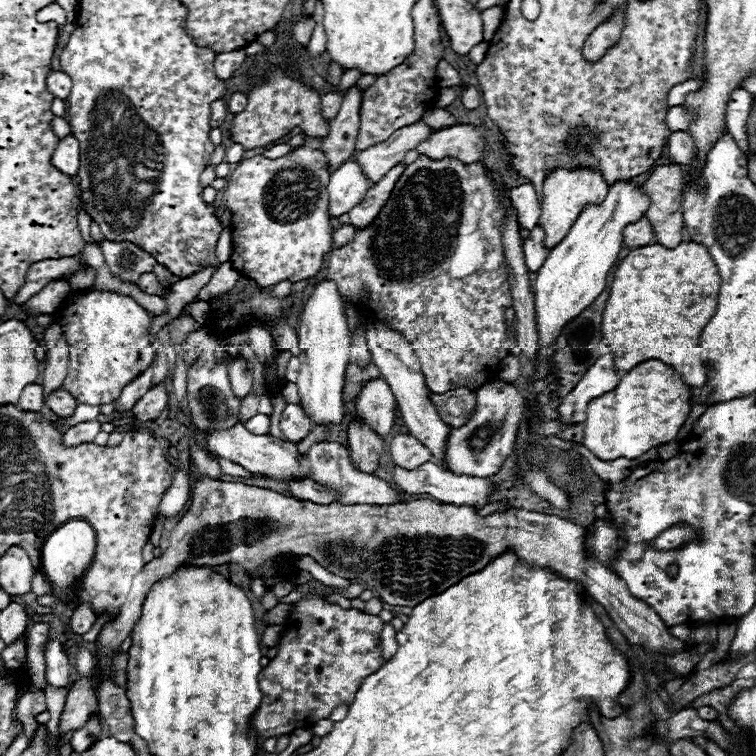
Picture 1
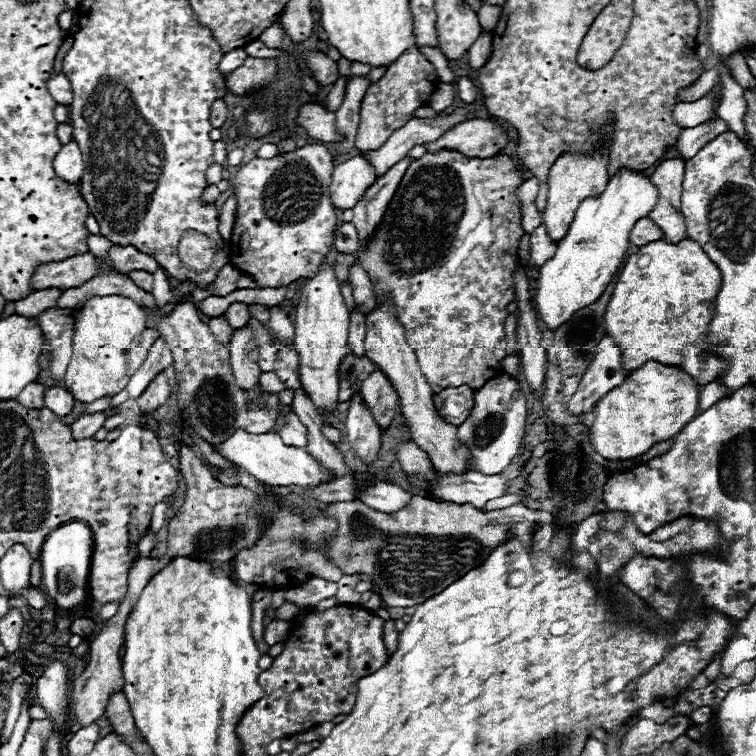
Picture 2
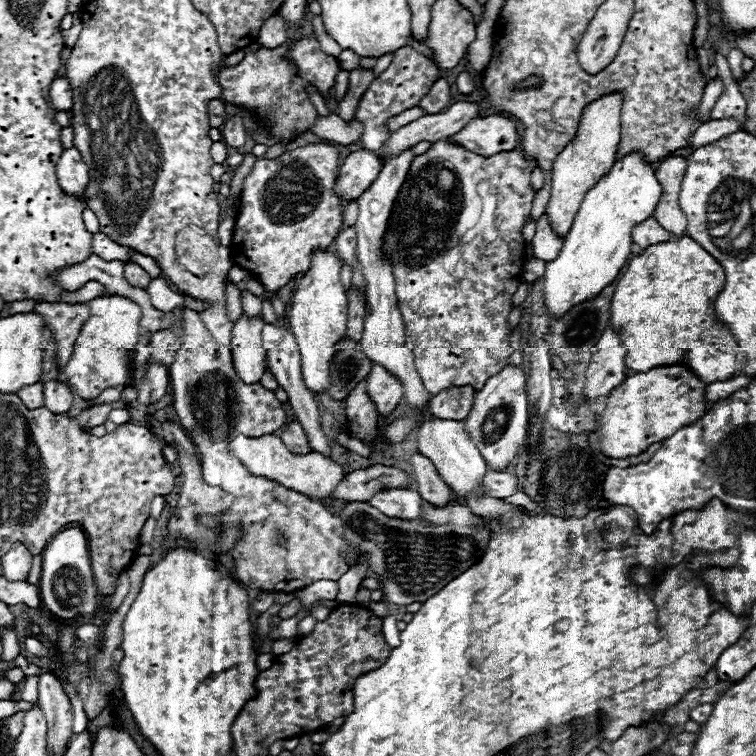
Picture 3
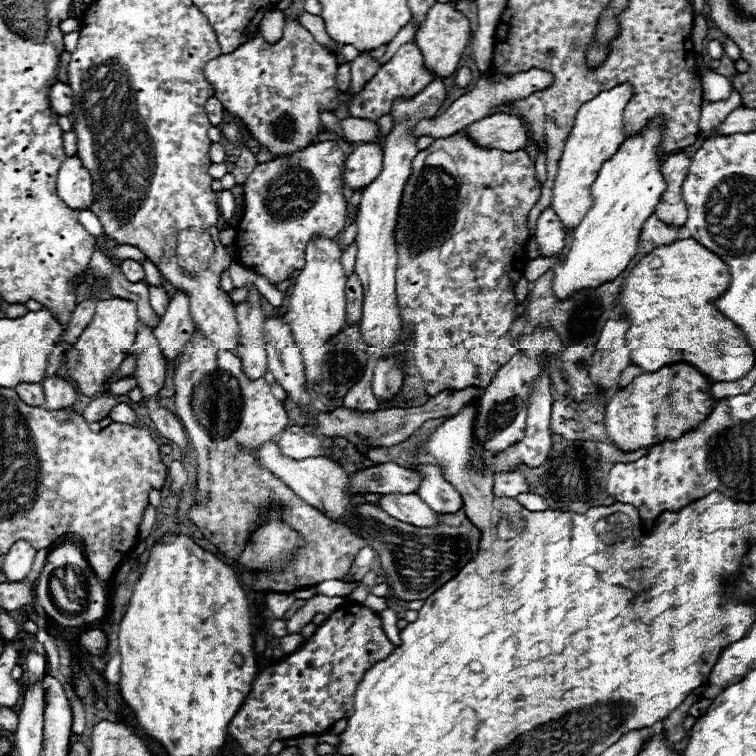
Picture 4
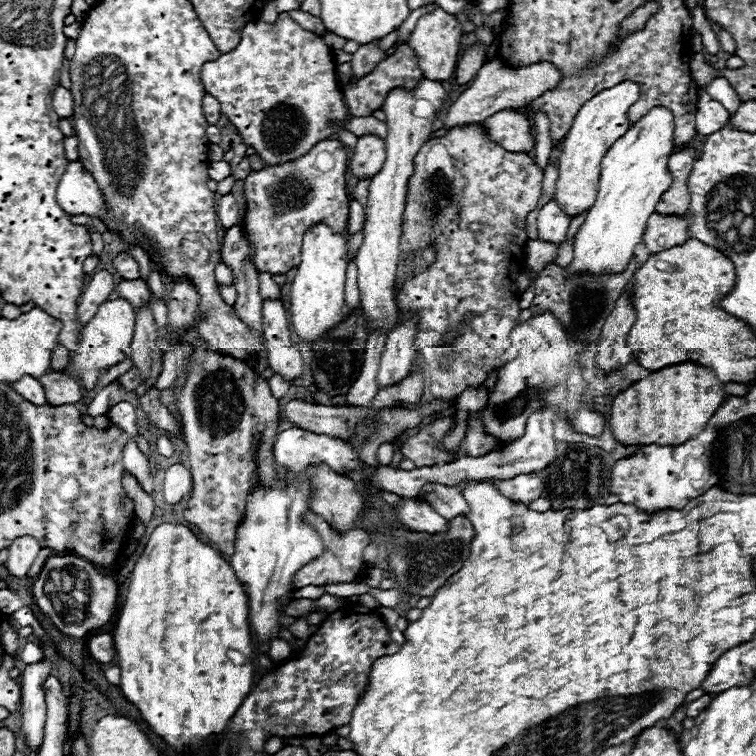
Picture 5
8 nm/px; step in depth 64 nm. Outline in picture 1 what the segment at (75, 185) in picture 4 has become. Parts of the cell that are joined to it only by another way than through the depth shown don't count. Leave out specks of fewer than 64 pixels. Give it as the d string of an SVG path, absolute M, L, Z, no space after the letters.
M72 134L58 142L58 148L56 148L54 156L52 156L52 162L62 174L66 174L70 178L78 174L78 168L80 168L80 146L78 146L78 140Z

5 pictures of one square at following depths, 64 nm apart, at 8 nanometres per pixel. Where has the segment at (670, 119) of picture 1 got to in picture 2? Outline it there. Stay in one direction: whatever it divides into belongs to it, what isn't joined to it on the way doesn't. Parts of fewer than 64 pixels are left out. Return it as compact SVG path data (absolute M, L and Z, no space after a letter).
M702 96L696 102L680 104L674 110L674 120L684 128L694 128L706 122L714 114L714 100L710 96Z

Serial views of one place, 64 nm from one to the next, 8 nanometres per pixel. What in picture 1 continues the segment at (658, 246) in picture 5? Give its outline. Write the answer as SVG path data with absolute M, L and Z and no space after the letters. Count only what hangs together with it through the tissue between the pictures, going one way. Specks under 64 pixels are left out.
M640 218L638 222L630 224L630 226L624 230L624 244L630 246L630 248L648 246L648 244L654 242L654 240L656 240L656 236L654 236L652 224L650 224L646 218Z

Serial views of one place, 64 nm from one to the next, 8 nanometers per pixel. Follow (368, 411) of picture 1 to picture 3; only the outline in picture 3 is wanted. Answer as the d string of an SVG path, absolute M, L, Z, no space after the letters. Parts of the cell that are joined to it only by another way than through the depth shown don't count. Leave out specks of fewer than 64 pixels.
M374 366L368 376L368 396L374 400L380 418L388 418L396 404L402 398L402 384L400 380L390 374L384 366Z

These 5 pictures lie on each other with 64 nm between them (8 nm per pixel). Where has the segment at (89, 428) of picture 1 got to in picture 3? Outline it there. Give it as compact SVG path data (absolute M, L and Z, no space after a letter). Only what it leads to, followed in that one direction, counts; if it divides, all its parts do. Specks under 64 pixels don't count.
M108 402L94 404L94 406L86 408L86 410L78 416L78 424L80 424L80 426L84 426L84 428L100 426L100 424L104 424L104 420L108 418L110 410L112 410L112 404L108 404Z

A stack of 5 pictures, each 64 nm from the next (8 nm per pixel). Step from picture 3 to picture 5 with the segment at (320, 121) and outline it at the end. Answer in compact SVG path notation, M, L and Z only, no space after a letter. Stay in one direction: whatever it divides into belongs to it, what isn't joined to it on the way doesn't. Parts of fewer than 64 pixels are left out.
M360 116L360 118L350 118L348 122L346 122L346 130L350 130L352 134L356 134L356 138L358 136L362 136L362 134L378 134L380 138L386 138L386 134L388 134L388 126L386 126L386 122L380 122L380 120L376 120L374 116Z

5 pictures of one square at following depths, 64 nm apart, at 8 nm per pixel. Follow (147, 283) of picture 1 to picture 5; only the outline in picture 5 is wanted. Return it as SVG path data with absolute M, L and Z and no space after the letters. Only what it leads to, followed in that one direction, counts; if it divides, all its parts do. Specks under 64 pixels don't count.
M126 252L116 254L112 266L114 266L114 270L116 270L124 280L136 280L136 278L138 278L138 262L136 262L130 254L126 254Z

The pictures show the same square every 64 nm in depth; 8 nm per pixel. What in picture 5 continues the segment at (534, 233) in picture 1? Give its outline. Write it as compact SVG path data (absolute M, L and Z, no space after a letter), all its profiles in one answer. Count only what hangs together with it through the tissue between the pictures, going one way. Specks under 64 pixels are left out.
M550 200L538 214L538 236L540 240L548 240L560 244L566 240L570 228L570 216L558 206L556 200Z

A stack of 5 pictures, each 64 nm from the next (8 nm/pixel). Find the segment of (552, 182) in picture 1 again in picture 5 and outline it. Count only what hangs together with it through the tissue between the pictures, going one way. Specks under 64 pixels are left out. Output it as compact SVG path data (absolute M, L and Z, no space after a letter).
M620 82L612 88L606 88L598 92L594 98L582 104L578 110L566 138L564 148L558 160L558 182L556 182L556 194L554 198L560 202L564 210L568 210L572 216L584 212L586 208L592 208L596 194L598 194L598 182L600 182L600 160L604 158L606 150L626 134L630 120L628 120L628 108L640 98L640 86L636 82Z

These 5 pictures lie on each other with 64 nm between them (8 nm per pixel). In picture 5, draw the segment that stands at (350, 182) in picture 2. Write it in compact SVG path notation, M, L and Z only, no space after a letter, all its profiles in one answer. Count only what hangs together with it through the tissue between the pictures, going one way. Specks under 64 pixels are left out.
M374 134L360 136L350 160L350 172L358 180L366 176L374 176L382 168L384 158L386 158L386 144L382 138Z

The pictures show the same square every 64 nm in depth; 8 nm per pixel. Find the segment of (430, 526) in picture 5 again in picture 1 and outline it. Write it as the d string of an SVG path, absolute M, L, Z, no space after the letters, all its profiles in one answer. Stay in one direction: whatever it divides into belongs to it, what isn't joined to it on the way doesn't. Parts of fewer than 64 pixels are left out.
M318 442L312 444L308 450L308 458L312 464L312 480L322 486L334 486L340 492L338 502L340 504L374 504L374 506L392 506L400 504L402 498L396 488L392 488L382 478L376 478L374 474L362 474L354 468L352 458L348 450L338 442Z

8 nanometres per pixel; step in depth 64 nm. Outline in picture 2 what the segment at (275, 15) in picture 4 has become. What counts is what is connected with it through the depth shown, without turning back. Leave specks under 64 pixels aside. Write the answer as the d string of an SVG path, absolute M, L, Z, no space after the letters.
M274 22L272 26L268 26L268 28L258 36L258 40L260 40L264 46L268 46L268 48L280 48L282 42L284 42L284 30L282 30L282 26L280 26L278 22Z

